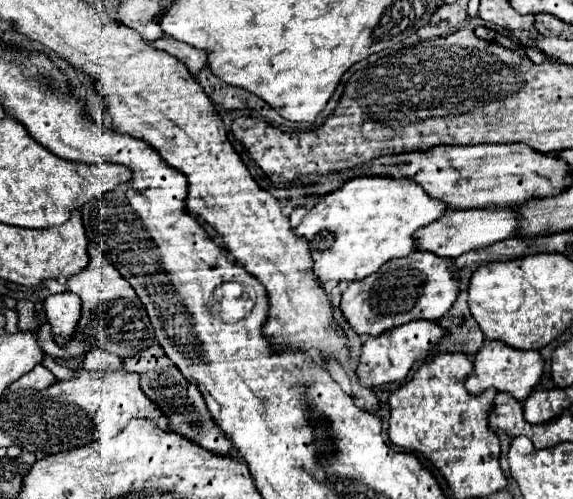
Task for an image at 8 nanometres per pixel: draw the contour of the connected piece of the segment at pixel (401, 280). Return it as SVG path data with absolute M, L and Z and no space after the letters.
M416 250L404 258L394 258L392 262L386 262L376 274L370 274L364 280L350 282L342 294L340 308L348 324L358 334L376 336L410 320L440 320L450 310L458 294L460 284L454 260Z

